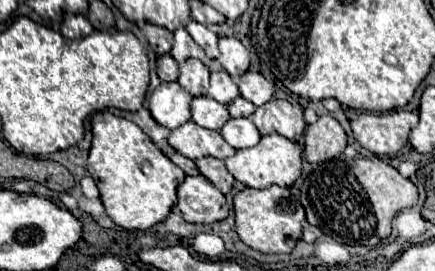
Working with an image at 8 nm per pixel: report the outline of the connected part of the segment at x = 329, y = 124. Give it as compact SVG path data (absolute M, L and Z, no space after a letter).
M322 115L316 123L308 125L304 139L308 163L324 163L342 155L348 143L342 125L332 115Z

